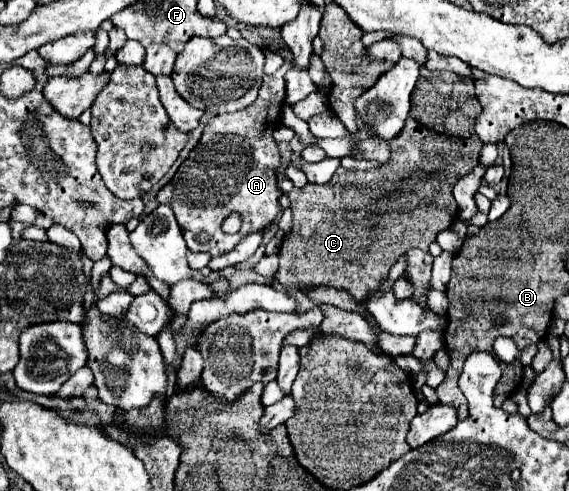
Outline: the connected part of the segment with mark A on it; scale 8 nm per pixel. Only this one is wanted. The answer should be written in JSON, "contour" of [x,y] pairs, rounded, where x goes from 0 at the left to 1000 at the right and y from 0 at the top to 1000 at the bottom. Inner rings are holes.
{"contour":[[[497,124],[497,132],[480,149],[462,157],[462,173],[452,206],[445,206],[434,222],[399,234],[378,234],[364,246],[350,291],[339,299],[332,320],[318,332],[304,365],[276,393],[279,413],[293,413],[311,454],[322,470],[329,503],[336,511],[364,511],[371,523],[381,523],[395,511],[406,511],[427,479],[395,479],[388,470],[388,450],[406,434],[420,430],[431,446],[431,483],[438,475],[452,475],[469,462],[487,438],[487,344],[494,336],[494,316],[487,287],[480,283],[480,267],[494,255],[494,222],[480,226],[480,246],[473,238],[476,210],[497,218],[501,198],[501,149],[504,141],[518,141],[518,124]],[[350,303],[409,303],[409,324],[374,324],[357,320]],[[343,475],[367,475],[364,495],[346,495]]]}

